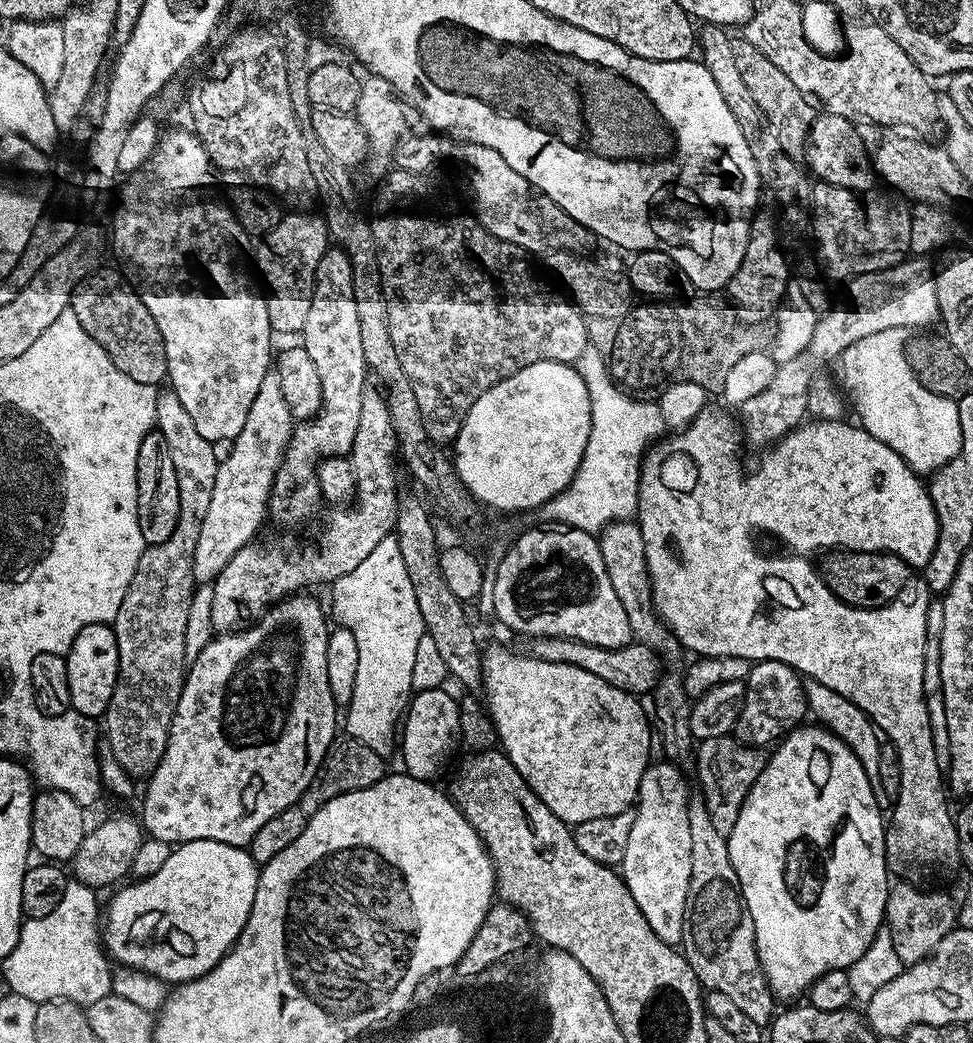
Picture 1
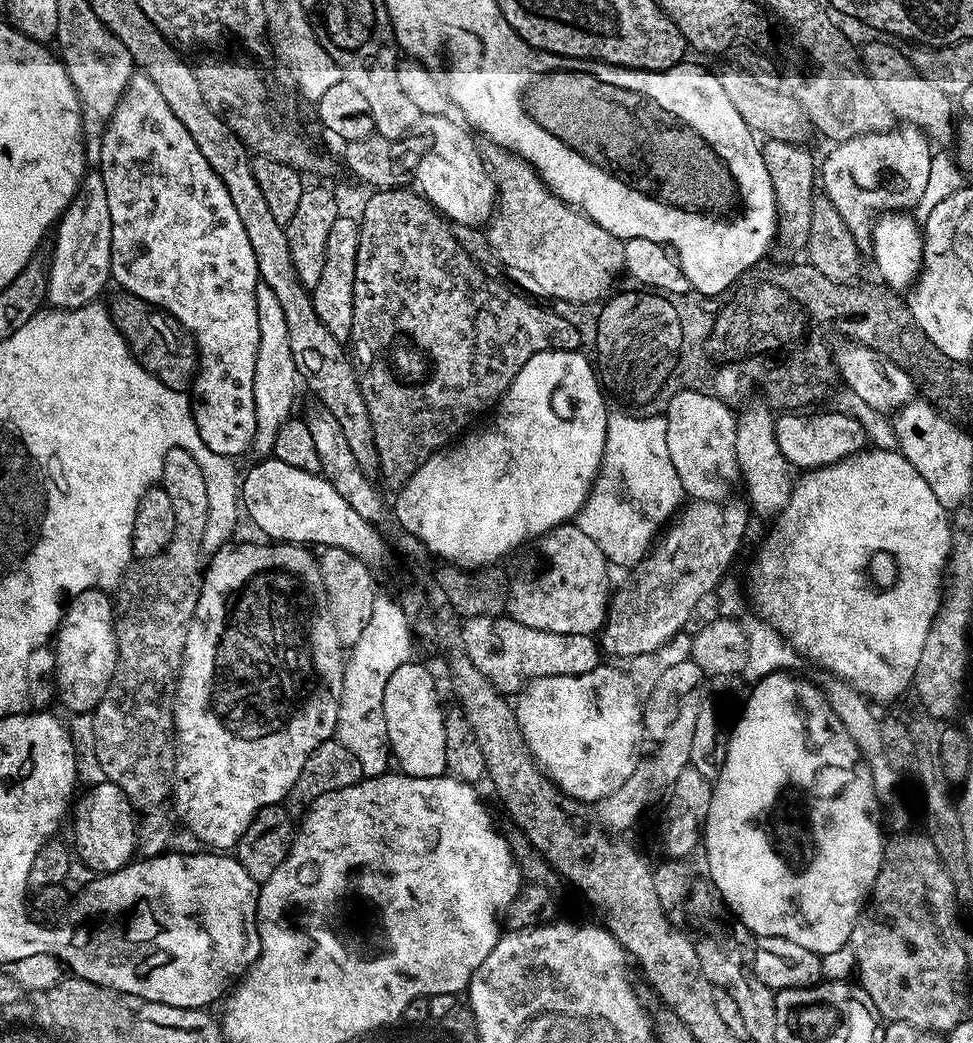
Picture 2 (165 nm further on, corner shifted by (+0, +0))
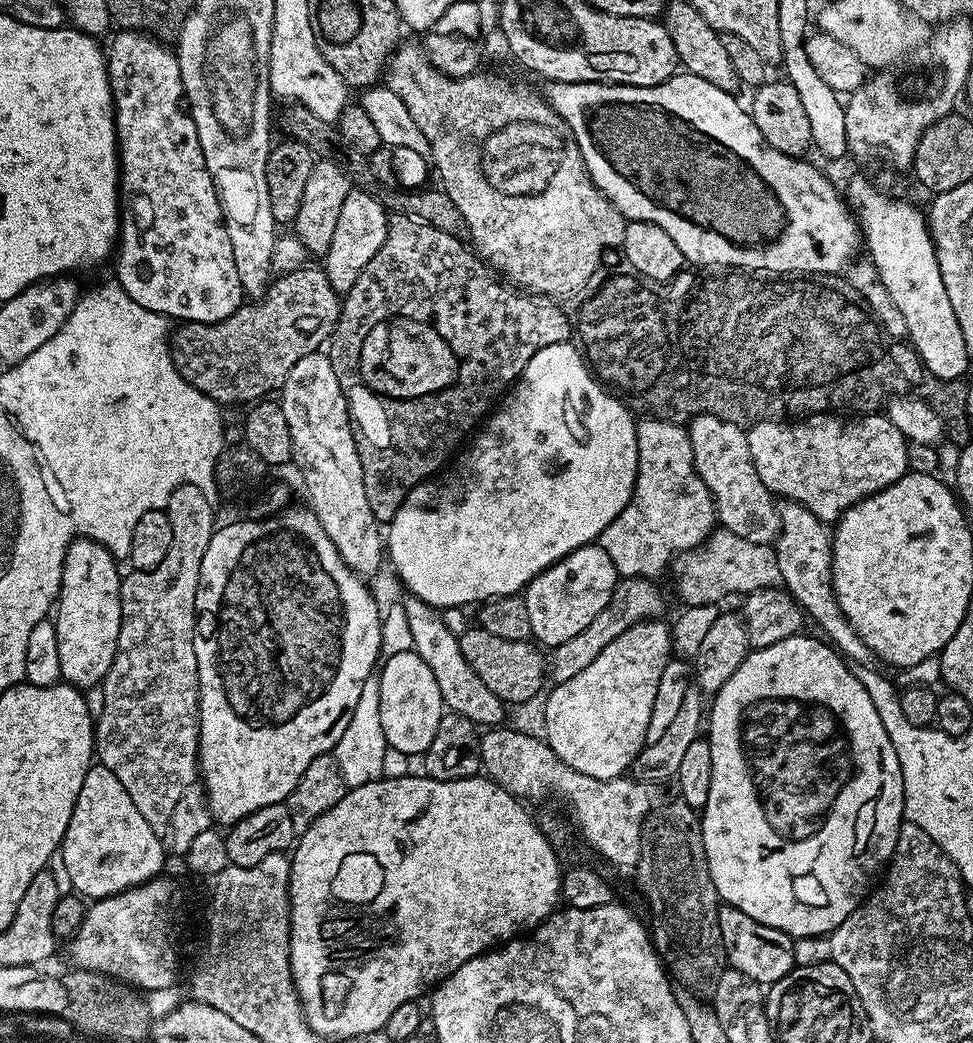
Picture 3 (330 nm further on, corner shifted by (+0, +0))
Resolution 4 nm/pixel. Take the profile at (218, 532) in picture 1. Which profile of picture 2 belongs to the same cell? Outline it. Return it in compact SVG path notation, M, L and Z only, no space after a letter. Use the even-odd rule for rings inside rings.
M257 283L256 286L256 306L258 312L258 354L254 362L254 418L256 419L256 443L255 451L268 454L274 446L274 438L278 430L293 415L292 403L296 400L296 384L298 377L294 358L290 354L290 334L286 334L286 318L282 315L282 306L278 298L274 295L274 290L270 286Z

